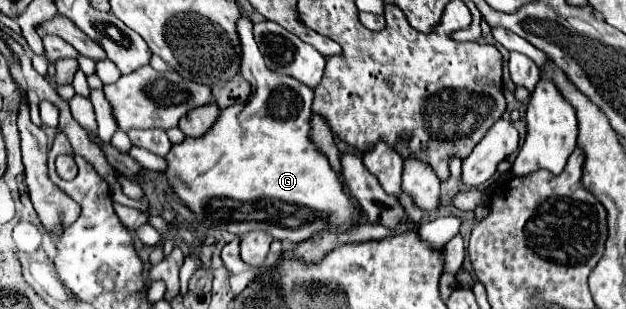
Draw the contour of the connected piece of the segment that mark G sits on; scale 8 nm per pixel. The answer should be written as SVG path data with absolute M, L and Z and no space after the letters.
M244 16L238 20L238 34L240 34L240 42L242 42L240 74L242 74L242 78L248 78L250 84L252 84L250 100L244 104L244 108L240 110L240 114L238 114L236 120L232 120L230 114L222 112L222 114L218 116L218 122L214 122L214 126L212 126L202 138L184 138L180 144L174 144L174 146L170 148L170 152L168 152L166 158L164 158L164 160L166 160L166 170L164 170L164 174L166 174L168 184L172 186L174 194L196 214L196 220L198 220L200 224L204 224L206 228L210 228L210 230L226 230L226 232L232 232L232 234L236 234L236 236L242 236L242 234L246 234L246 232L250 232L250 230L264 230L264 232L268 232L272 238L282 240L282 242L290 242L290 244L298 244L298 242L302 242L302 240L314 236L316 232L330 230L330 228L336 230L336 232L348 230L354 222L358 222L358 218L362 216L362 210L360 210L358 206L354 206L352 198L350 198L350 196L344 192L344 188L342 188L340 176L330 168L326 156L322 156L322 154L316 150L316 146L310 142L310 138L308 138L308 130L310 130L308 120L310 120L310 114L312 114L312 96L314 96L312 90L310 90L310 86L306 86L306 84L302 84L302 82L298 82L298 80L294 80L294 78L288 78L288 76L284 76L284 74L270 72L270 68L266 68L264 58L262 58L262 52L258 50L256 42L254 42L254 38L252 38L252 22L250 22L248 18L244 18Z

